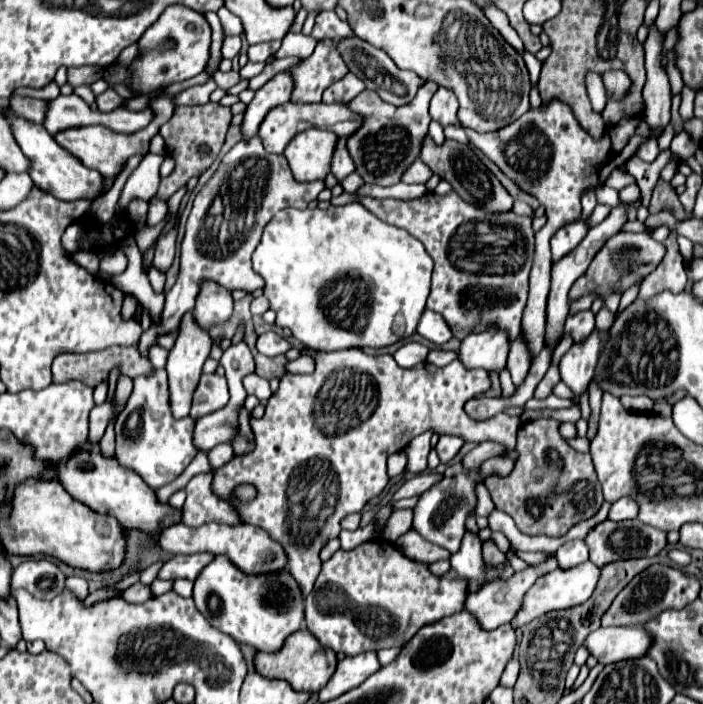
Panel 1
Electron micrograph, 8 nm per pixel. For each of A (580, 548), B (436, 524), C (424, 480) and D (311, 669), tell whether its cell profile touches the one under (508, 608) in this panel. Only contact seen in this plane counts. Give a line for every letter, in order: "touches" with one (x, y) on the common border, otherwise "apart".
A: touches (557, 560)
B: apart
C: apart
D: apart

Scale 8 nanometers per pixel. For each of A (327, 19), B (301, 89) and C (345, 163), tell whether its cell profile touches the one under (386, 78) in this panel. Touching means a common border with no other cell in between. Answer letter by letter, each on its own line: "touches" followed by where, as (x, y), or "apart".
A: touches (345, 37)
B: touches (342, 56)
C: apart

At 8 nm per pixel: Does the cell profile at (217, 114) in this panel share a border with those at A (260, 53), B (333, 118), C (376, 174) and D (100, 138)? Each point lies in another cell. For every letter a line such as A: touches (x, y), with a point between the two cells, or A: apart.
A: apart
B: apart
C: apart
D: touches (168, 120)

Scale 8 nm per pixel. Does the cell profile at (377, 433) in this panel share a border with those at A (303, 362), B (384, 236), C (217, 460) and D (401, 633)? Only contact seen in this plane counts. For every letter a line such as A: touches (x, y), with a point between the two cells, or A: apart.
A: touches (305, 373)
B: touches (329, 351)
C: touches (224, 464)
D: touches (315, 579)

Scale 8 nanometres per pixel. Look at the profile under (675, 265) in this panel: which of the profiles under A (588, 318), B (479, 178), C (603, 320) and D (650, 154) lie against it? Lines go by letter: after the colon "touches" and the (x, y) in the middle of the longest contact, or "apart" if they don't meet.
A: apart
B: apart
C: apart
D: apart

